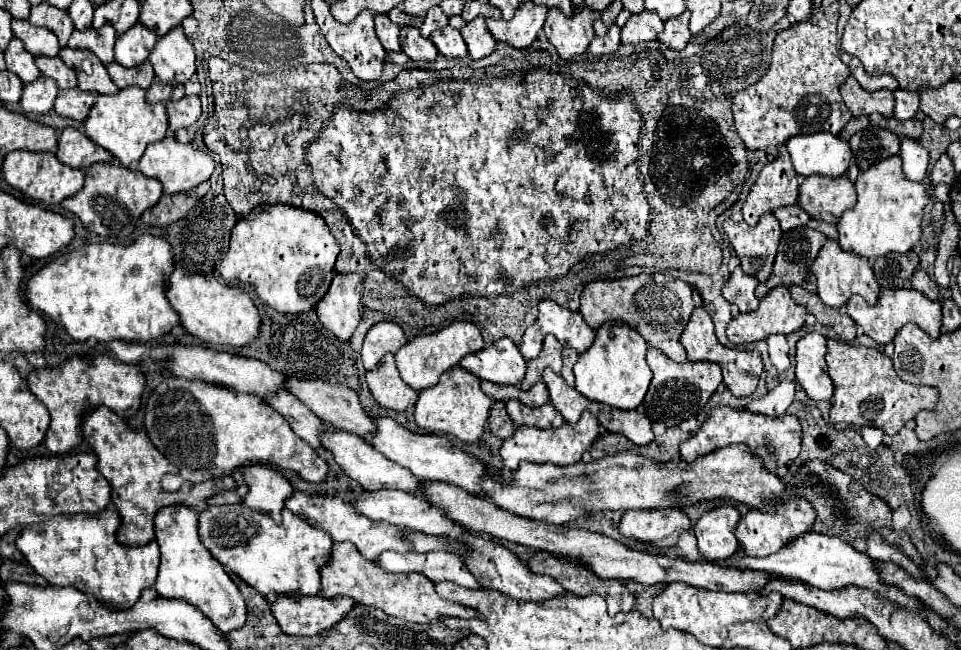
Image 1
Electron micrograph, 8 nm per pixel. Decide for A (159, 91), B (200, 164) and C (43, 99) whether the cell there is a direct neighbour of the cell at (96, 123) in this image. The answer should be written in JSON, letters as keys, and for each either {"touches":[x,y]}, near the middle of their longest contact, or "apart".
{"A":{"touches":[151,102]},"B":{"touches":[146,147]},"C":"apart"}

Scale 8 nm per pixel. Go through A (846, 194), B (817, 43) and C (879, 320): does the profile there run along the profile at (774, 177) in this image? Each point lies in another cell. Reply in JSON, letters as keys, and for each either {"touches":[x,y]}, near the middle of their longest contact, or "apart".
{"A":{"touches":[798,194]},"B":{"touches":[777,150]},"C":"apart"}

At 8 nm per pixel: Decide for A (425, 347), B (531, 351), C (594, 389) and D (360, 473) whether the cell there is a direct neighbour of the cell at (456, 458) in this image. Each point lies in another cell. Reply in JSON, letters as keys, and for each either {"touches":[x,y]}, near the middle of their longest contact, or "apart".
{"A":"apart","B":"apart","C":"apart","D":{"touches":[391,460]}}

